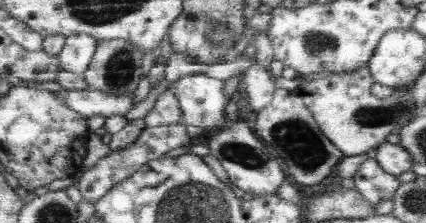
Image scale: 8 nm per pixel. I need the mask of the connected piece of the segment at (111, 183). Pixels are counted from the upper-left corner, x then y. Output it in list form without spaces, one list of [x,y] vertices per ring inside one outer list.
[[[183,122],[176,125],[165,124],[147,127],[129,147],[111,151],[100,158],[90,169],[87,169],[79,178],[77,188],[86,201],[95,204],[120,182],[127,180],[135,172],[141,170],[150,160],[161,158],[169,150],[179,148],[185,144],[191,144],[191,136],[187,134],[187,128]]]

